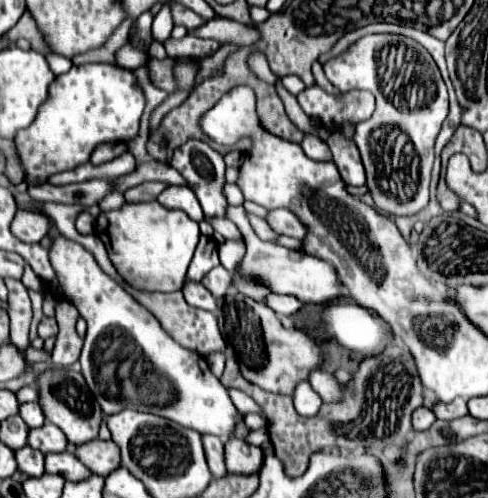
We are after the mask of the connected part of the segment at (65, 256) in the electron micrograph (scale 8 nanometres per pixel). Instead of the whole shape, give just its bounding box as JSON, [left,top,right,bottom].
[51,225,239,437]

